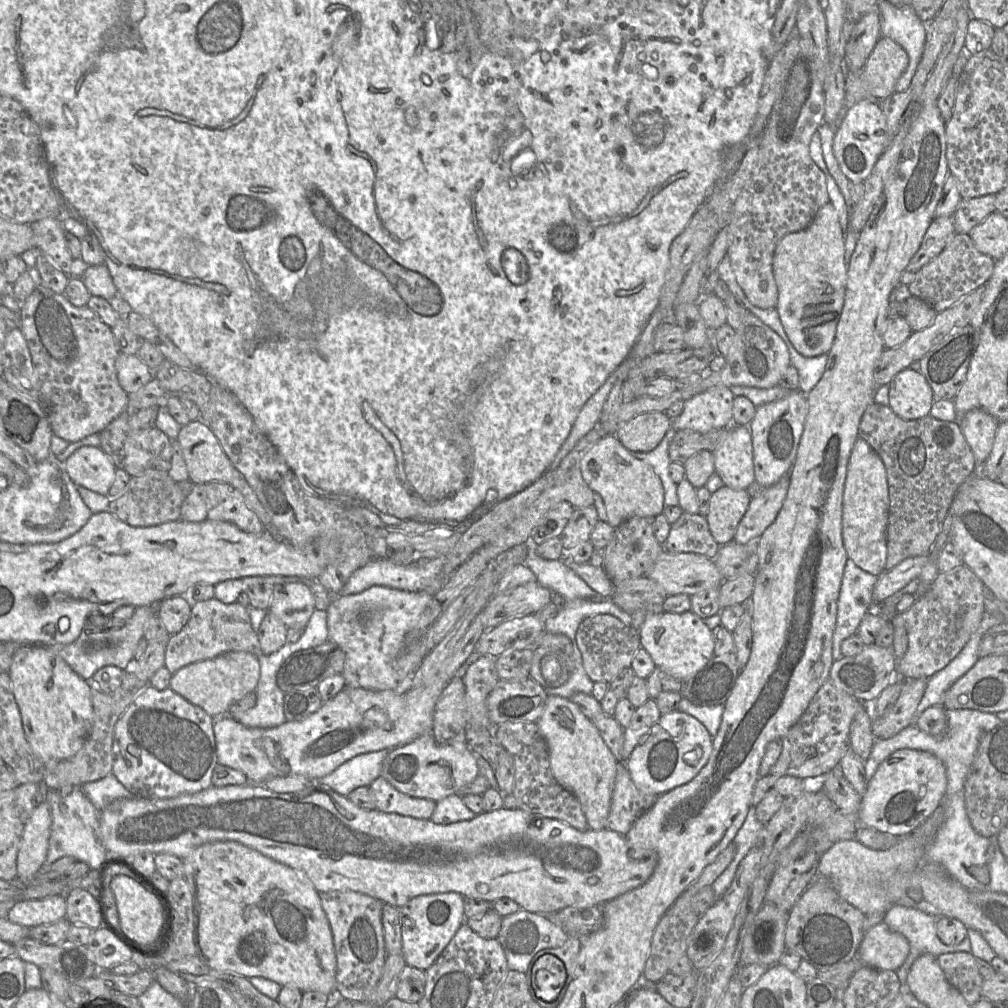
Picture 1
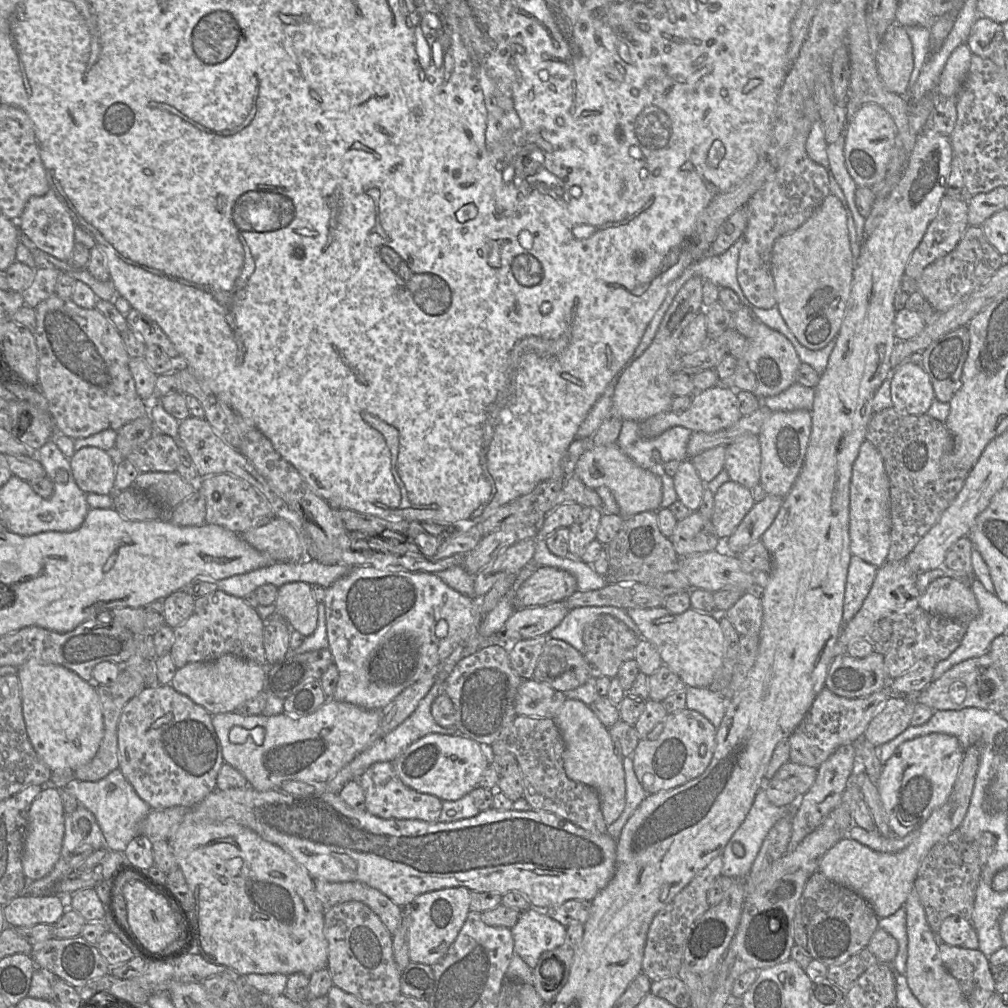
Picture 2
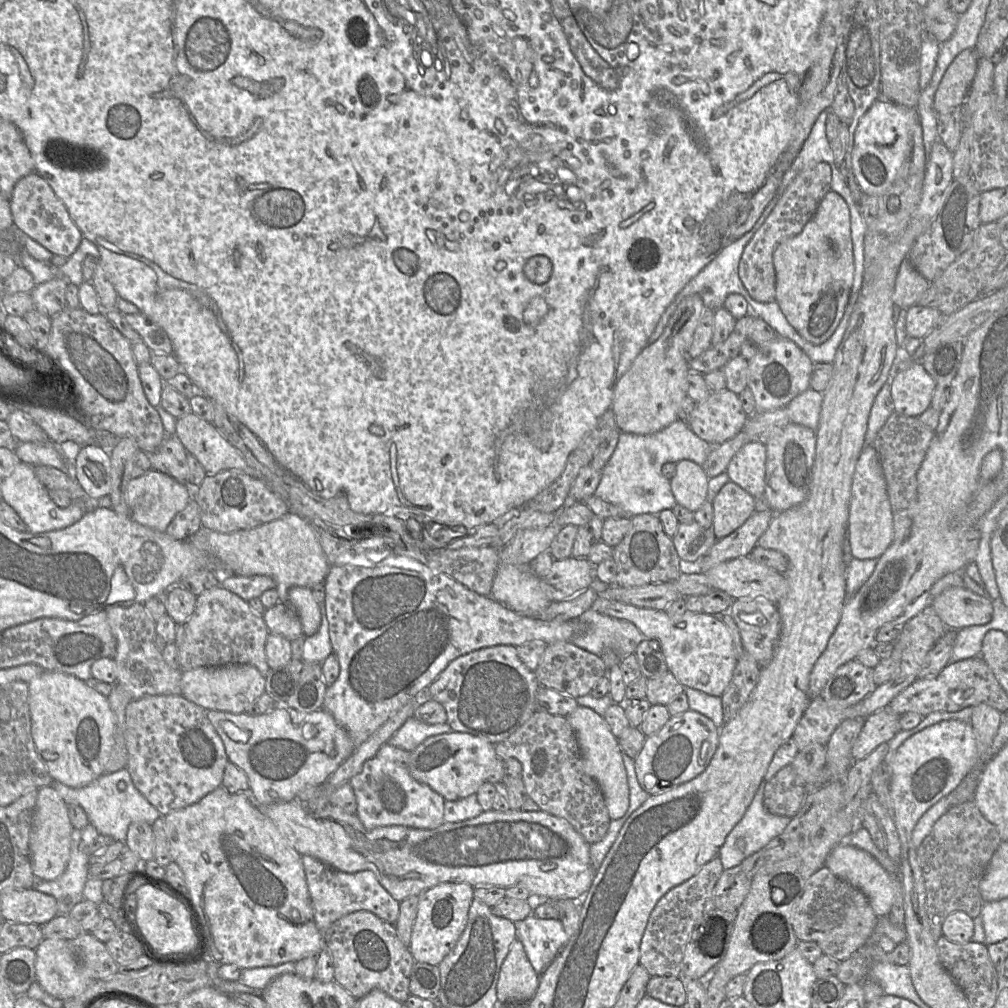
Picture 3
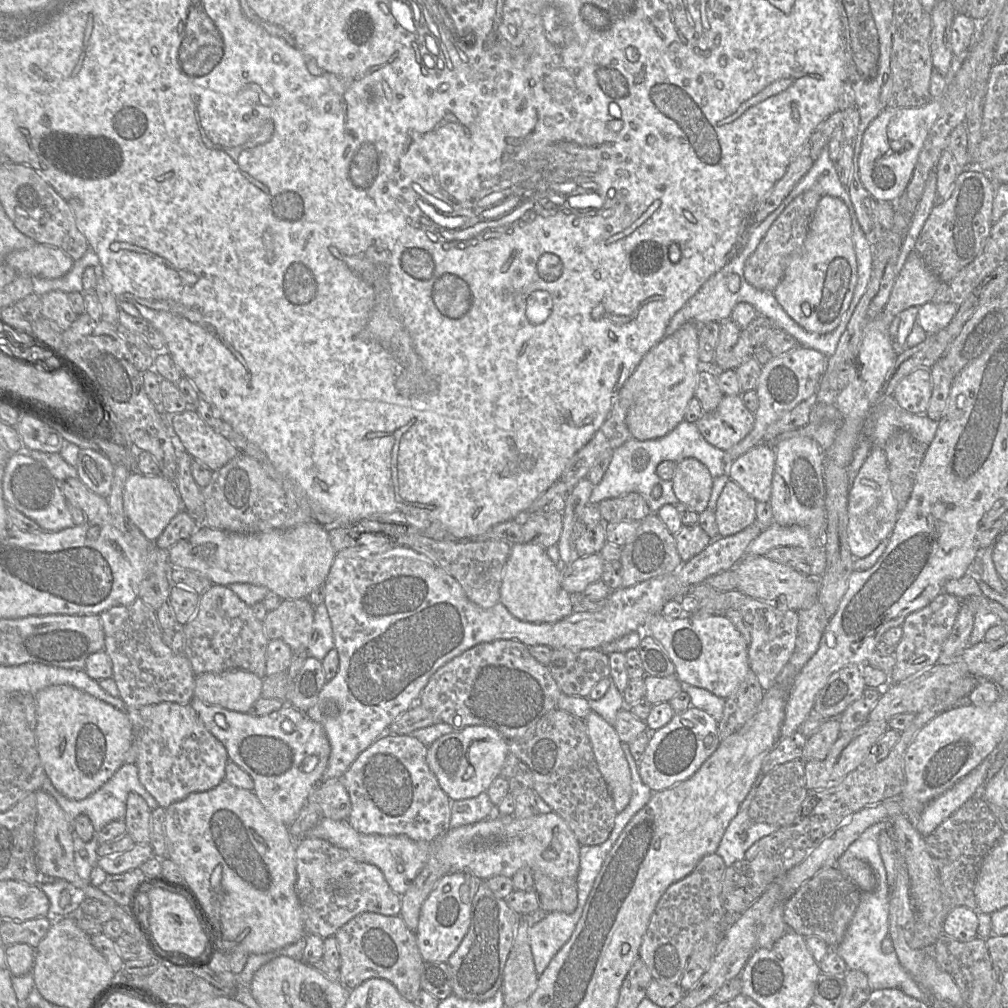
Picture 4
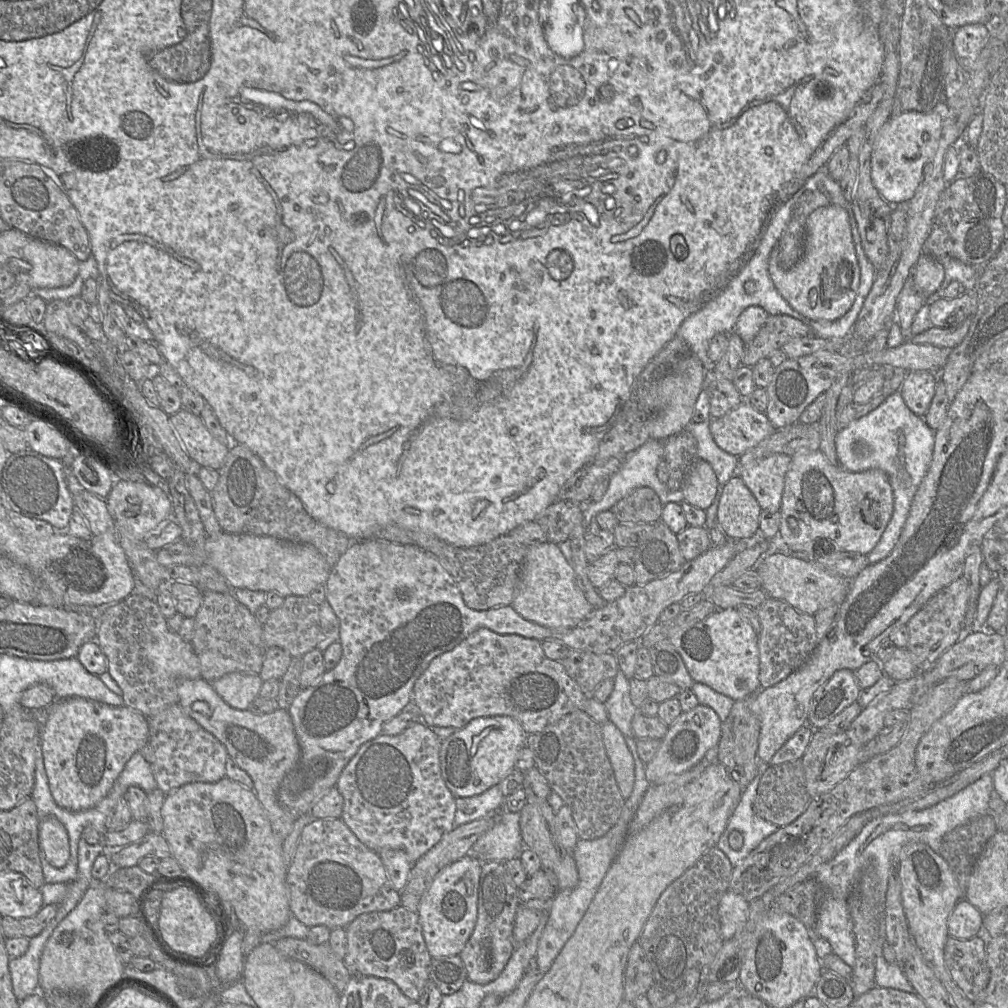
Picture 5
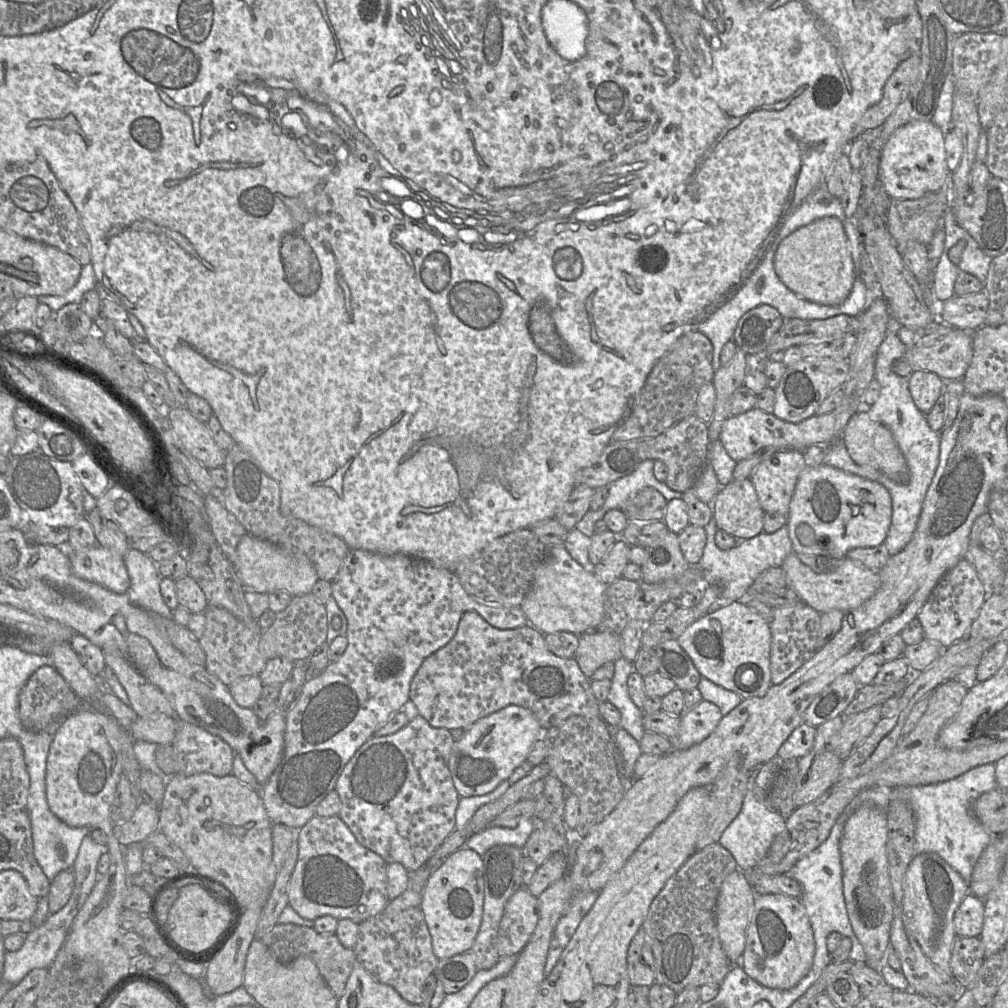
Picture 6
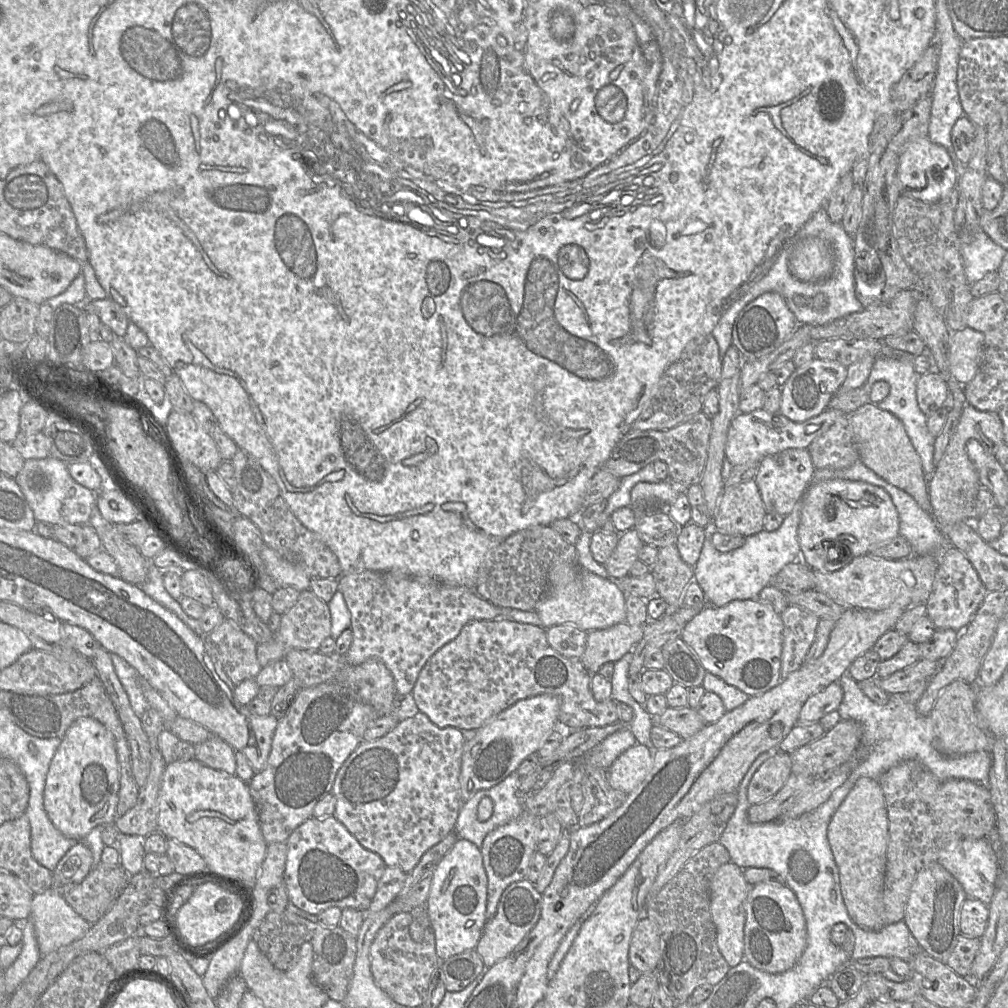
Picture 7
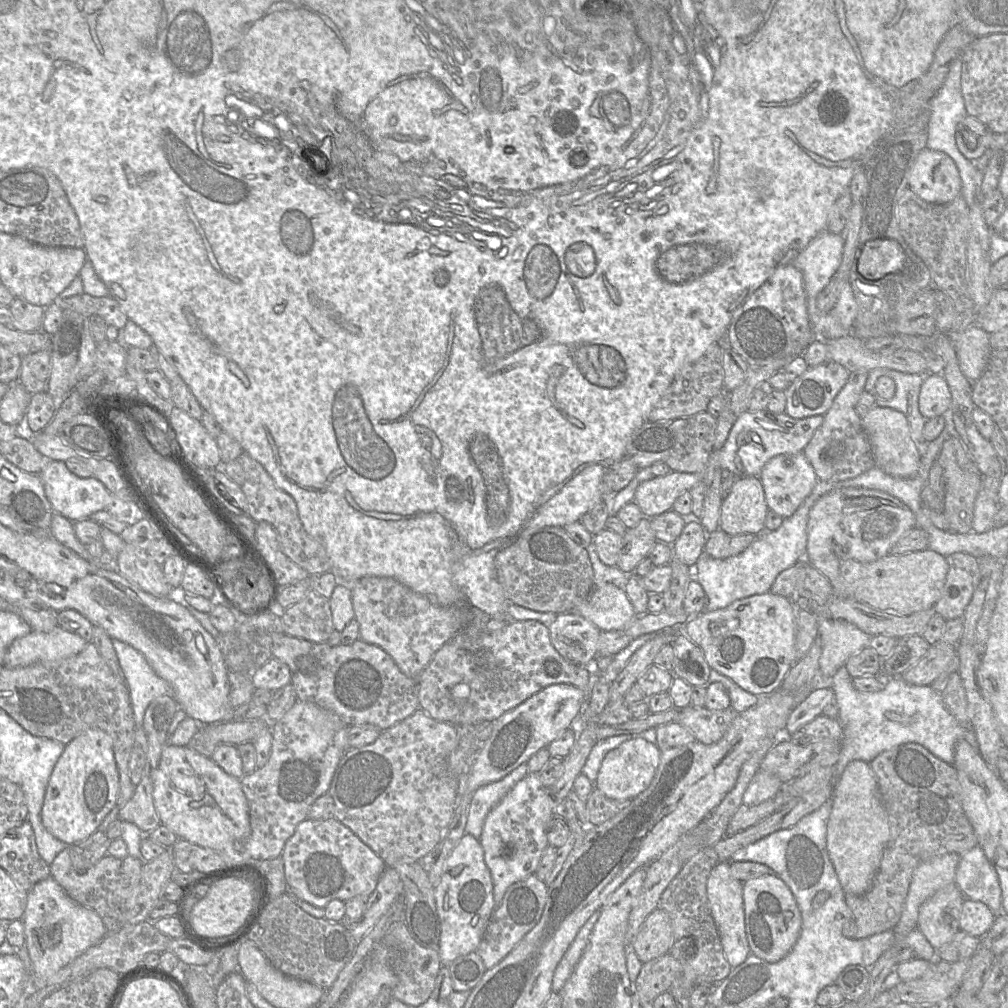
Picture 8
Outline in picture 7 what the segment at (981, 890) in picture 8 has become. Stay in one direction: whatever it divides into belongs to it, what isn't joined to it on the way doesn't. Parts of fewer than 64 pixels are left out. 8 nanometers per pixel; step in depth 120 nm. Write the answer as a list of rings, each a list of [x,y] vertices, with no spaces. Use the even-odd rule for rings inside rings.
[[[988,837],[981,839],[961,838],[948,843],[938,854],[940,863],[963,887],[967,897],[989,905],[998,876],[997,855]]]

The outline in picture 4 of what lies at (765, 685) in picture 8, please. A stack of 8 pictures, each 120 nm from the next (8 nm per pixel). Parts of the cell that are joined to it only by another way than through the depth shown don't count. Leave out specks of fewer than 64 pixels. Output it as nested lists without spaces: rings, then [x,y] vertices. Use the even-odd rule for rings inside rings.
[[[683,611],[683,615],[674,620],[666,620],[658,613],[650,617],[644,626],[666,650],[681,683],[704,688],[725,700],[738,688],[750,670],[748,645],[724,612],[695,617]]]

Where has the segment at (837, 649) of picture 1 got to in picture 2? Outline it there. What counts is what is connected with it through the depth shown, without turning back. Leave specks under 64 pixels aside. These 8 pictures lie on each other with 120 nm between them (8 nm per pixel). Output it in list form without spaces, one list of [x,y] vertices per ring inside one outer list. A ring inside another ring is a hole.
[[[856,556],[850,559],[843,602],[842,628],[857,614],[873,585],[878,568]]]

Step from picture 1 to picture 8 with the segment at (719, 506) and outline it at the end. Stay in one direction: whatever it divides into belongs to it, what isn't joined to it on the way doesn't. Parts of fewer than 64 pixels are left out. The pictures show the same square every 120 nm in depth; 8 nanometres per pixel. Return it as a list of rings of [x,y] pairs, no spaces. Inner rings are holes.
[[[741,477],[733,485],[730,495],[722,501],[719,530],[731,536],[740,534],[759,535],[766,531],[765,520],[768,510],[759,477]]]

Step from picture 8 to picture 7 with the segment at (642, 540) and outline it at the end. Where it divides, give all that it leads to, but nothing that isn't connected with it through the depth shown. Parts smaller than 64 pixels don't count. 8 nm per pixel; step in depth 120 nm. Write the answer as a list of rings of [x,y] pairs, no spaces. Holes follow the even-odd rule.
[[[634,528],[620,534],[615,550],[603,564],[608,574],[616,579],[629,575],[630,568],[638,560],[638,553],[643,545]]]

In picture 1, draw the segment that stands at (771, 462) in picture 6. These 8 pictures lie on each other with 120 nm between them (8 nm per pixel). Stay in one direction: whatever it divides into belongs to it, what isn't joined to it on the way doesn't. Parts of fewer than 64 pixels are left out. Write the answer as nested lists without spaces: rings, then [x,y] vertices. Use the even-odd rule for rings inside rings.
[[[749,425],[724,428],[726,436],[713,451],[715,472],[724,485],[744,489],[755,481],[752,436]]]

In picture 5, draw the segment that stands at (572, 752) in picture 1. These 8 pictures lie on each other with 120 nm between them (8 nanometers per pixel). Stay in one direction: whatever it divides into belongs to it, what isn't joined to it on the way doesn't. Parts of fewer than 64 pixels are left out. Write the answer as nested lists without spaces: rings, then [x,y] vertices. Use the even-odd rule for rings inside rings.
[[[611,721],[601,724],[602,738],[607,757],[612,766],[616,783],[624,799],[634,785],[634,761],[623,734]]]

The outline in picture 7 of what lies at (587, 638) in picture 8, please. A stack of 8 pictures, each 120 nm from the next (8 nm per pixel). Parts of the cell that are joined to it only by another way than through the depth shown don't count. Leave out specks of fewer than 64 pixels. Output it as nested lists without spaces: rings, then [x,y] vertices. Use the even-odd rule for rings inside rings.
[[[571,624],[546,629],[549,645],[566,658],[581,658],[586,649],[587,633]]]

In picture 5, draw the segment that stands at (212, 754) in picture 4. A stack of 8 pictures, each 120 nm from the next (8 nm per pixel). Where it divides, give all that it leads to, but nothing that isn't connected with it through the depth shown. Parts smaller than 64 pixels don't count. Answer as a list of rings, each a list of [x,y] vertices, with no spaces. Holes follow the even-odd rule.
[[[178,704],[148,717],[148,743],[154,761],[150,764],[157,788],[165,794],[188,783],[215,783],[226,777],[226,747],[192,719]]]

